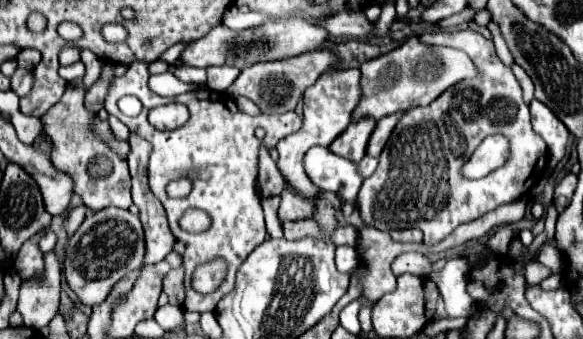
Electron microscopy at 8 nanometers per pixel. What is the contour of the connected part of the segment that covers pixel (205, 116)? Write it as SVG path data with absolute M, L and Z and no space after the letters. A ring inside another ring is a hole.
M140 61L130 63L128 71L122 75L122 79L118 77L112 83L106 109L110 115L116 115L124 125L128 125L130 133L144 137L152 145L152 155L148 161L148 183L150 183L152 193L160 199L160 203L166 209L170 229L176 237L174 251L180 253L184 259L184 263L182 263L186 269L184 309L198 311L198 313L214 311L220 297L224 297L224 293L232 291L234 275L236 275L236 269L240 267L240 263L254 251L256 245L262 243L264 211L262 211L260 195L258 195L258 187L256 187L256 183L258 183L258 153L260 153L262 141L258 141L254 137L254 131L258 127L268 129L264 145L268 147L268 151L272 151L282 137L294 133L296 127L302 125L302 119L296 115L296 111L286 111L286 113L276 113L276 115L260 113L260 115L252 117L252 115L242 113L236 107L234 97L228 97L226 93L202 89L202 95L198 91L178 95L174 101L188 107L190 119L174 131L160 131L160 129L154 129L150 125L148 111L154 109L156 105L170 103L170 99L164 99L164 97L152 93L148 89L148 79L150 79L148 65L140 65ZM124 95L136 95L142 101L144 109L138 117L126 117L116 107L118 99ZM176 179L190 179L192 181L190 195L186 195L182 199L174 199L166 193L166 185L170 181L176 181ZM188 209L206 211L212 219L210 227L202 233L188 233L188 231L180 229L178 221ZM214 259L222 259L228 267L226 285L220 285L214 293L208 293L208 295L198 293L192 287L194 269L198 265L210 263Z

